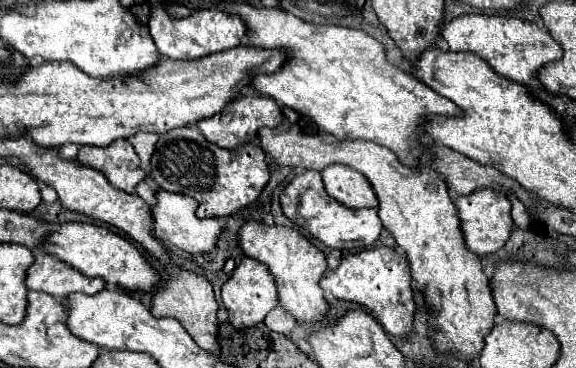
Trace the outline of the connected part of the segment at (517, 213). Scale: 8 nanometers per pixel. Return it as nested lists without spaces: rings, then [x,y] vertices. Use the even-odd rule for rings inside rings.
[[[507,195],[507,197],[509,197],[509,201],[511,201],[511,205],[513,205],[511,215],[513,215],[515,225],[517,225],[517,227],[521,227],[521,229],[527,229],[527,227],[529,227],[529,223],[531,223],[531,217],[529,217],[529,213],[527,213],[525,205],[523,205],[519,199],[513,199],[513,195]]]

